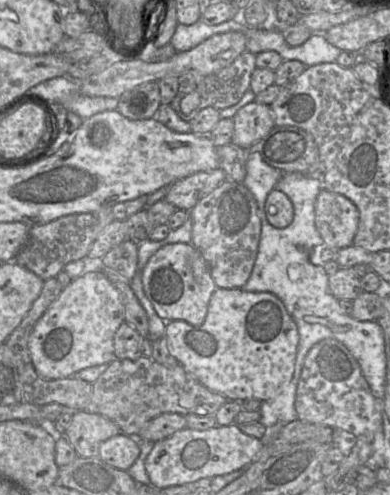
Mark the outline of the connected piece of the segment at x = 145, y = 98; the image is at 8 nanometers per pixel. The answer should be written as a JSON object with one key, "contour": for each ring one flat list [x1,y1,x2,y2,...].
{"contour":[[147,82,126,91,119,98,117,110,131,120,154,118,161,106,158,82]]}

